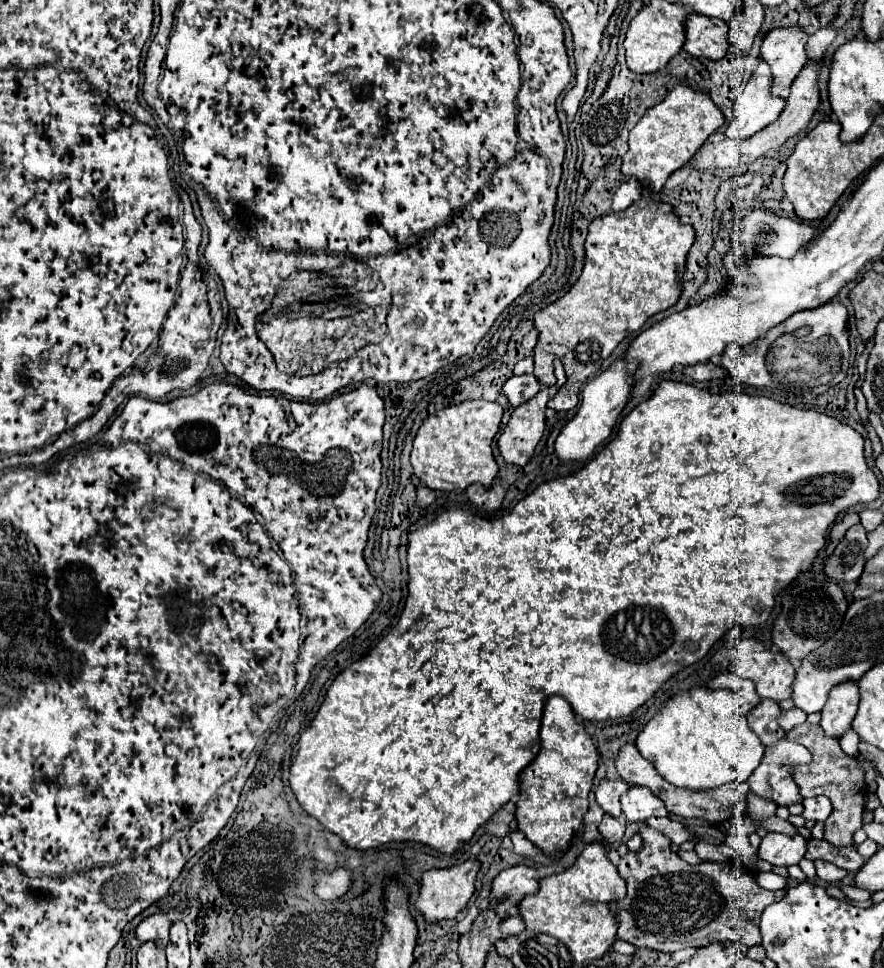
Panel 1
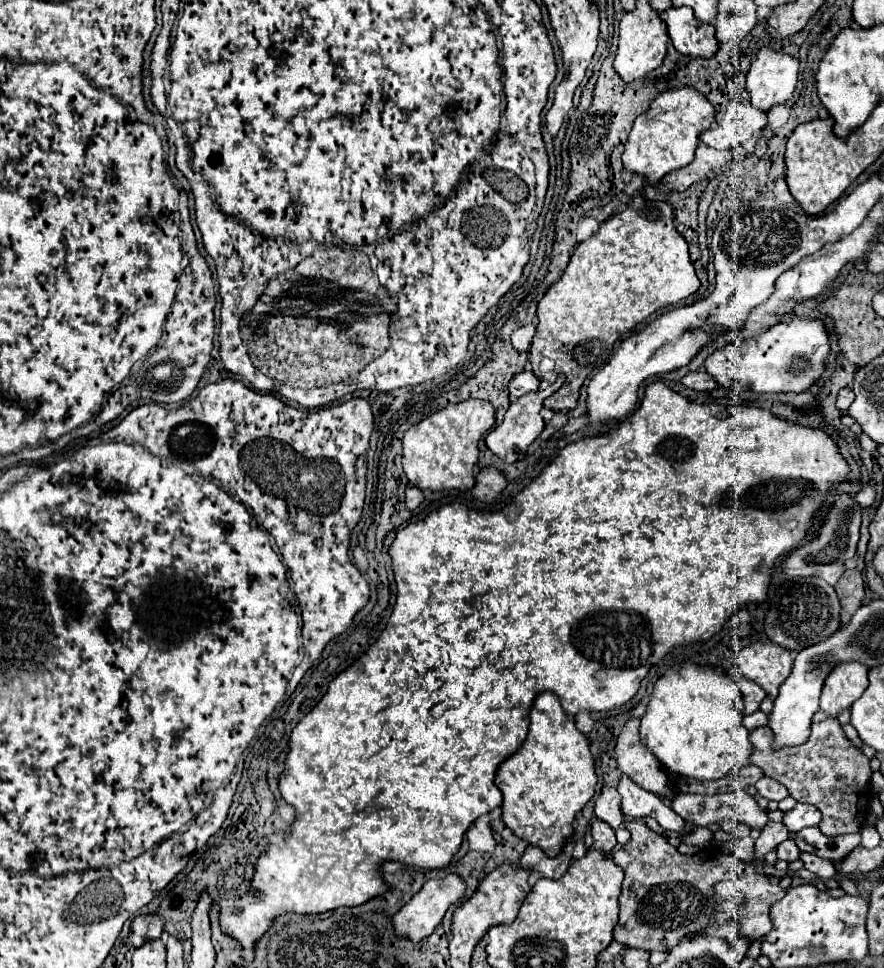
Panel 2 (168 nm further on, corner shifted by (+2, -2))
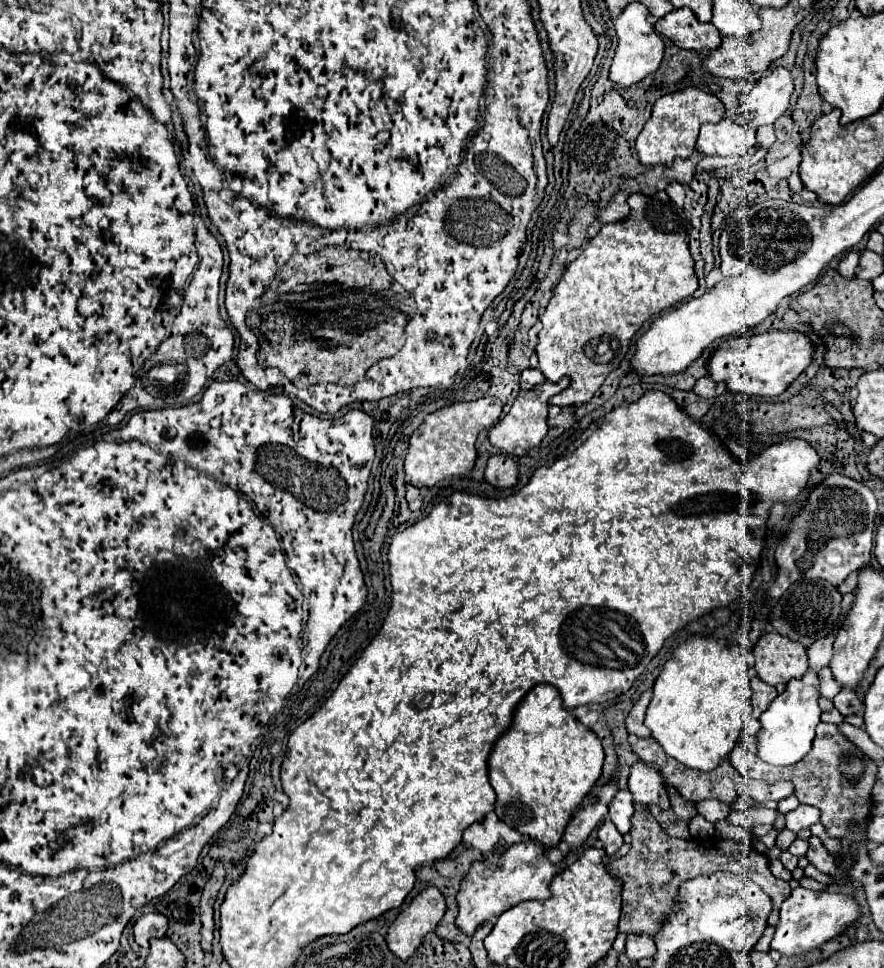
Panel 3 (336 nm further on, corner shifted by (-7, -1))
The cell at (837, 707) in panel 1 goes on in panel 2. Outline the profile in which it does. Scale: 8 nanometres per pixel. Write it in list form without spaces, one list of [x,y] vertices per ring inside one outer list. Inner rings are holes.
[[[856,661],[840,663],[836,669],[828,675],[822,697],[820,697],[820,709],[836,719],[842,711],[850,709],[852,703],[866,691],[868,687],[868,667]]]

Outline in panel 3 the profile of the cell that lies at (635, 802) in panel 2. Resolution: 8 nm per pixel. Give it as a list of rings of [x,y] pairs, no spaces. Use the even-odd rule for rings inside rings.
[[[639,760],[631,766],[629,790],[637,804],[643,804],[643,806],[657,804],[659,808],[669,808],[669,796],[665,790],[661,770],[653,764],[645,764]]]

